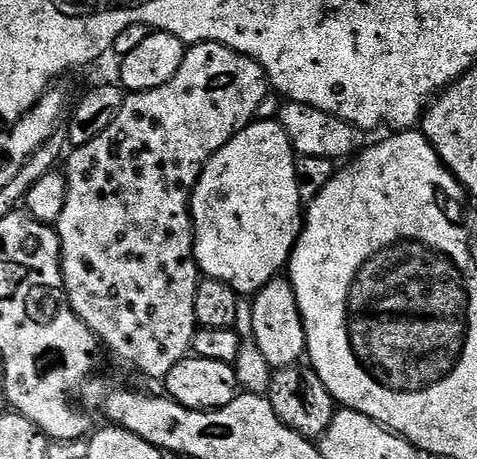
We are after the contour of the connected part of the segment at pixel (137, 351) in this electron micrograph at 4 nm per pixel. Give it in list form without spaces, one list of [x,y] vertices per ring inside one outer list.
[[[195,42],[184,56],[184,64],[176,71],[176,76],[168,80],[168,84],[160,84],[160,88],[152,88],[139,94],[127,93],[122,100],[120,112],[116,112],[116,120],[96,136],[96,140],[88,140],[88,144],[71,149],[64,162],[64,173],[68,184],[68,196],[64,204],[64,212],[60,212],[60,220],[56,223],[58,239],[62,245],[62,284],[66,287],[66,295],[71,308],[84,324],[98,337],[99,343],[106,346],[122,362],[127,362],[134,370],[147,374],[150,378],[164,380],[172,368],[191,353],[190,345],[194,339],[194,331],[198,326],[196,320],[196,288],[200,281],[198,261],[194,258],[194,221],[190,219],[190,194],[194,191],[196,180],[202,167],[232,135],[255,121],[260,100],[268,96],[268,83],[264,68],[256,64],[248,56],[236,52],[227,46],[215,42]]]

